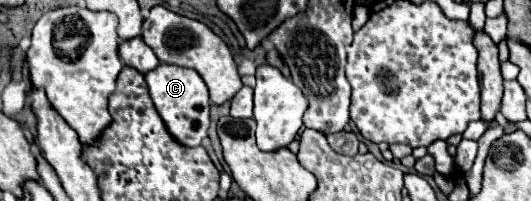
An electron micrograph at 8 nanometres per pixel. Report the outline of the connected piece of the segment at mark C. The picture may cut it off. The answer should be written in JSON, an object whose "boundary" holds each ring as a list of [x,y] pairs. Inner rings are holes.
{"boundary":[[[160,63],[156,69],[146,73],[146,83],[150,89],[150,97],[154,101],[154,107],[164,119],[168,131],[182,145],[198,147],[202,139],[208,135],[208,127],[210,127],[210,95],[202,75],[198,75],[198,71],[188,67]]]}

